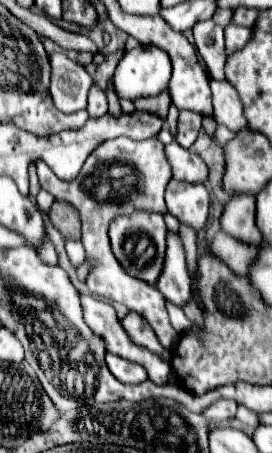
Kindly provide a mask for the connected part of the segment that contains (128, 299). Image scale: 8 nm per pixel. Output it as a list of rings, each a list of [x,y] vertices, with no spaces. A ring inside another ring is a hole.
[[[129,138],[105,140],[91,152],[81,174],[71,182],[59,179],[40,160],[36,163],[36,172],[45,190],[49,190],[55,198],[61,198],[81,210],[81,222],[83,222],[81,242],[85,246],[87,262],[91,264],[91,272],[87,274],[87,280],[85,280],[87,288],[97,296],[103,296],[107,300],[117,300],[125,304],[127,308],[141,312],[141,316],[149,318],[149,324],[155,330],[157,338],[161,338],[163,346],[177,344],[179,334],[169,322],[165,298],[153,284],[145,284],[143,280],[129,276],[121,268],[121,264],[115,260],[109,248],[109,236],[107,236],[109,220],[113,220],[113,216],[117,214],[133,212],[133,208],[145,208],[145,210],[161,212],[161,214],[165,212],[163,196],[165,196],[165,186],[171,180],[171,172],[169,172],[169,162],[165,160],[163,144],[157,138],[149,138],[143,142],[133,142]],[[99,166],[109,166],[109,168],[99,168]]]

